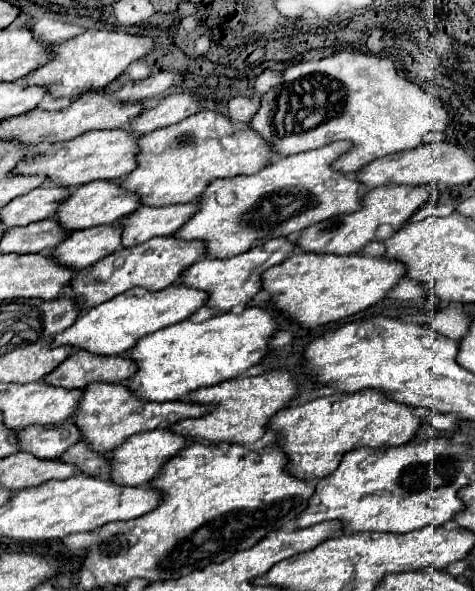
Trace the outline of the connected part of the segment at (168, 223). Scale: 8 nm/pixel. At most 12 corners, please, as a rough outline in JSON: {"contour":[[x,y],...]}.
{"contour":[[196,202],[138,206],[120,220],[122,248],[174,234]]}

